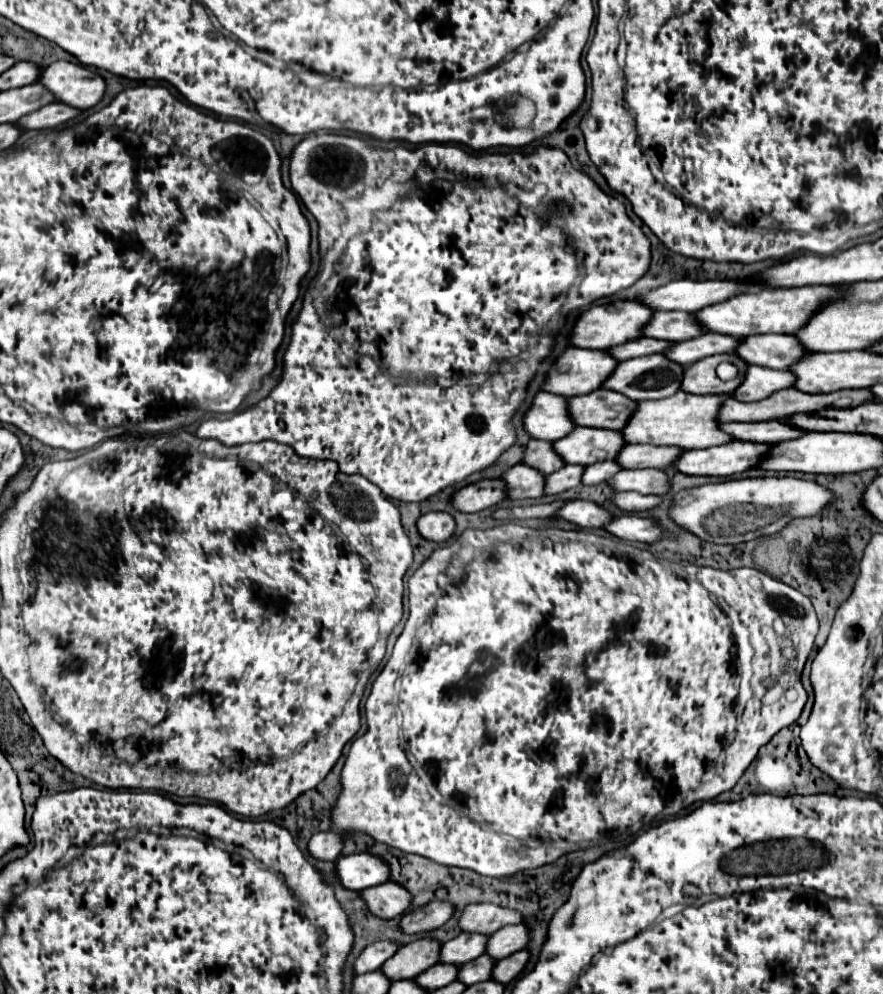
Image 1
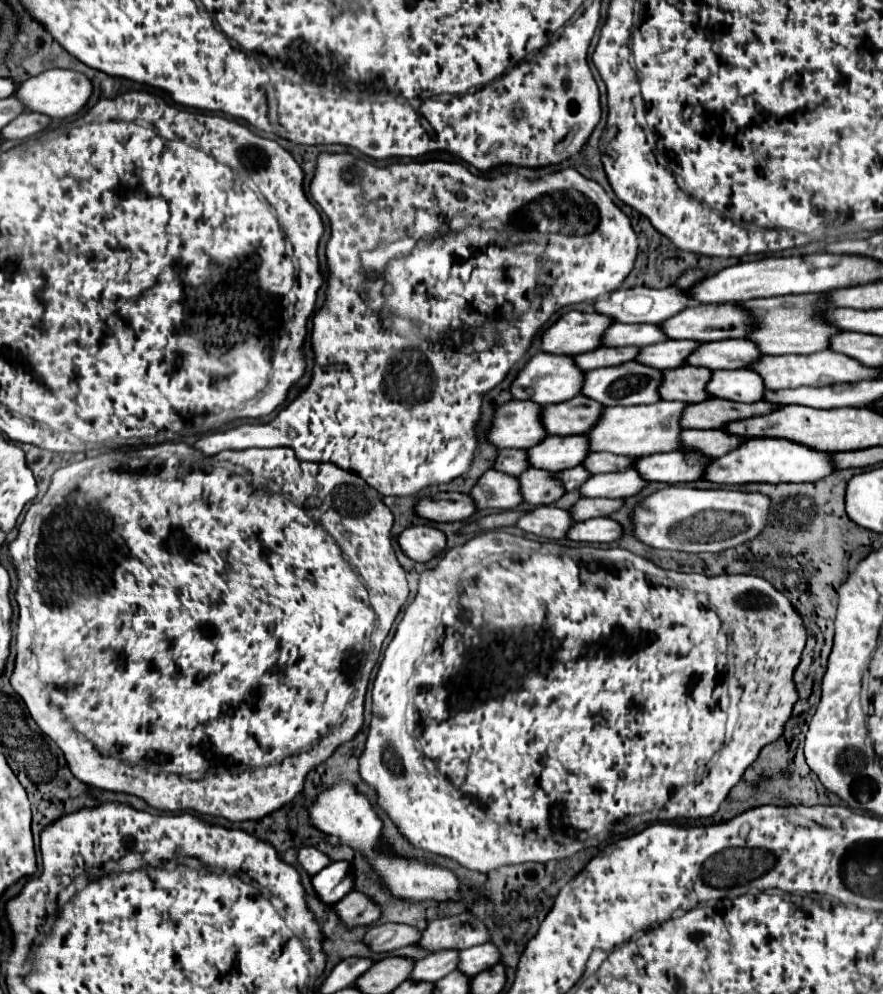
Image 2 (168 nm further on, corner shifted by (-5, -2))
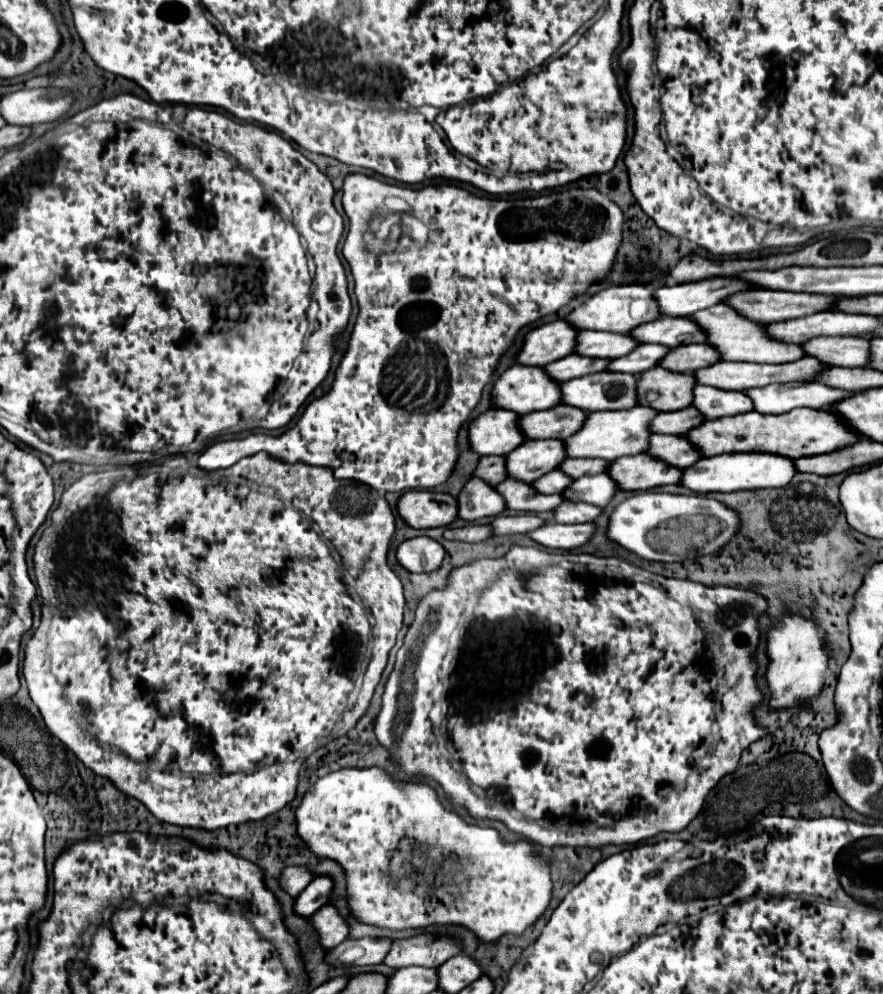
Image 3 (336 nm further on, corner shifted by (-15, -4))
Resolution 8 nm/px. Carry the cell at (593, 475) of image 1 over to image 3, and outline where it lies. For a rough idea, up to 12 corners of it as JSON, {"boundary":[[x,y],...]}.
{"boundary":[[552,471],[536,481],[532,489],[552,495],[562,493],[572,479]]}

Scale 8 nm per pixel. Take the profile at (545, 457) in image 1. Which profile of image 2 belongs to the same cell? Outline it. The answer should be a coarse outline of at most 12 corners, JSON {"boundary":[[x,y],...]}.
{"boundary":[[502,449],[494,469],[520,477],[530,469],[526,449]]}

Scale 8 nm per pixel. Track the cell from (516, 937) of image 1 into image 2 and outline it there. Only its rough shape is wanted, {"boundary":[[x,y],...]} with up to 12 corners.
{"boundary":[[494,943],[460,953],[458,969],[470,977],[500,963]]}

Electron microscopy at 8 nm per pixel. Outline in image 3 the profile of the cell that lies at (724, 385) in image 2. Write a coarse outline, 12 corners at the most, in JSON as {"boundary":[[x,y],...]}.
{"boundary":[[696,385],[692,407],[704,419],[752,411],[740,391]]}

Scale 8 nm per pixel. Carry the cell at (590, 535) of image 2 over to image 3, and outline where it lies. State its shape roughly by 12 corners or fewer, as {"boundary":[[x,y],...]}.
{"boundary":[[546,523],[526,533],[546,549],[576,549],[592,523]]}

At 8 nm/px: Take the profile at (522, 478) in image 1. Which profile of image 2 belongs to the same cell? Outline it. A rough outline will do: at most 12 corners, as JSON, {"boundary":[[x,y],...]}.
{"boundary":[[486,471],[470,495],[478,509],[524,503],[520,481]]}

